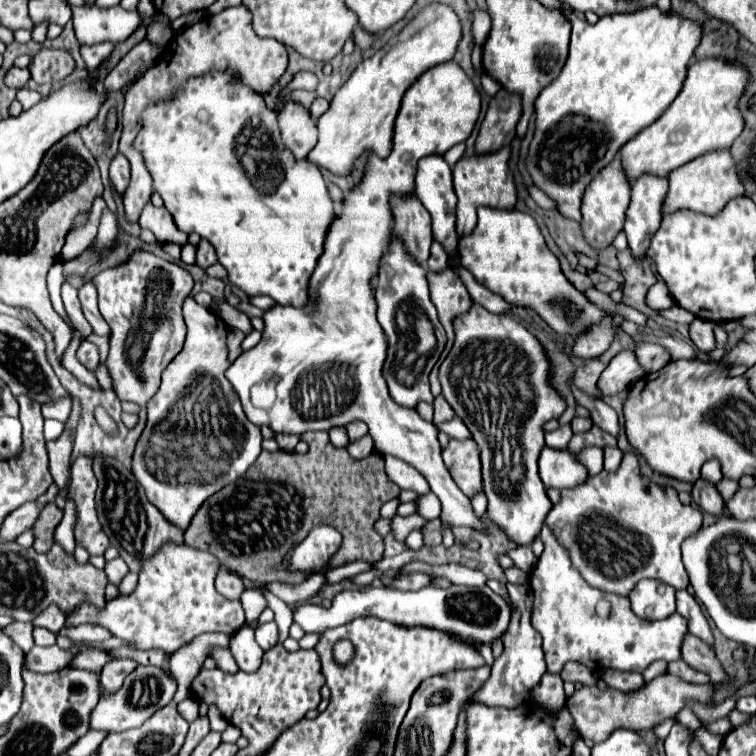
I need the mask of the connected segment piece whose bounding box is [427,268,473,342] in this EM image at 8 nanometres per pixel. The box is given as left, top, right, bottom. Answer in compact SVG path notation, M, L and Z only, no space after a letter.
M445 270L445 272L429 272L427 274L429 280L429 292L431 292L431 300L437 308L439 320L443 324L443 328L447 330L449 342L453 340L453 320L461 314L465 314L473 302L471 296L465 288L465 284L461 282L461 278L453 272L453 270Z

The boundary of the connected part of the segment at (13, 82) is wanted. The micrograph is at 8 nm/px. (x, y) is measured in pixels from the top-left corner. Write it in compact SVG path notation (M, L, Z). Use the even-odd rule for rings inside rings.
M13 66L13 68L7 72L7 76L5 76L5 84L7 84L7 86L13 86L13 88L23 88L29 78L31 78L29 68L17 68L17 66Z

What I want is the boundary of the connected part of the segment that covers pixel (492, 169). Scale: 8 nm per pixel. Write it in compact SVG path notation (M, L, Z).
M503 148L499 152L487 154L487 156L471 156L463 158L453 166L453 186L457 194L457 234L467 236L475 224L477 224L477 208L489 206L497 210L513 210L517 200L517 190L513 176L507 166L509 160L509 148Z

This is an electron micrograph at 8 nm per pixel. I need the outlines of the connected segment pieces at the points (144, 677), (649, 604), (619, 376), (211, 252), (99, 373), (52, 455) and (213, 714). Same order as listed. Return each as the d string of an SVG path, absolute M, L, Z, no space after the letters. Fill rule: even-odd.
M139 664L139 668L133 670L125 678L125 682L117 694L105 694L100 684L101 700L95 706L95 710L91 712L91 728L107 730L107 732L123 732L129 728L137 728L137 726L145 724L145 720L149 720L149 716L153 716L153 712L157 712L157 708L165 708L165 704L171 702L175 690L177 690L175 680L163 668Z
M645 578L629 594L631 608L647 620L663 620L675 612L675 588L663 580Z
M623 350L601 372L597 386L603 396L613 396L623 390L629 390L643 376L645 376L645 370L637 362L635 354L629 350Z
M201 240L197 244L197 266L201 268L207 268L211 264L217 262L217 256L215 256L215 248L207 242L207 240Z
M101 362L97 368L95 368L95 376L97 376L99 384L101 384L105 390L113 390L113 386L111 386L111 376L109 376L107 366L105 366L103 362Z
M67 424L63 426L63 432L57 440L47 442L47 454L49 454L49 470L59 486L59 492L69 486L69 464L71 464L71 452L75 444L75 428L69 428Z
M215 705L209 706L208 717L210 721L211 730L217 731L221 734L226 729L227 720L221 715Z

